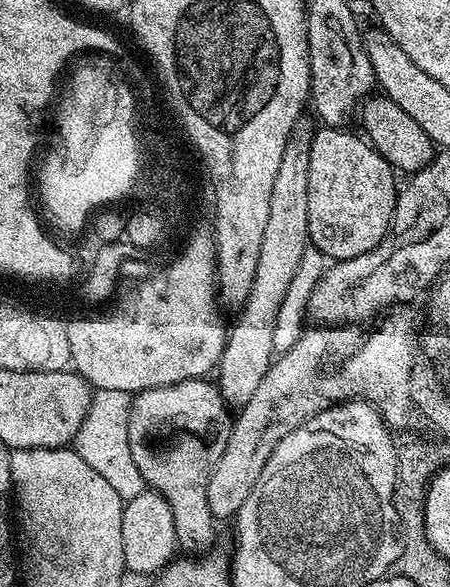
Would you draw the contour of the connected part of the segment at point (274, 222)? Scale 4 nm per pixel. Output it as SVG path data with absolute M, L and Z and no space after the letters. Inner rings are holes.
M305 119L298 120L283 147L283 159L279 159L279 171L275 171L275 184L271 187L271 208L267 214L267 228L263 231L263 243L259 247L259 263L255 263L255 279L244 305L240 306L241 318L237 326L230 328L225 340L225 350L217 364L215 378L221 388L220 400L226 406L240 411L255 395L263 375L275 360L273 339L278 334L277 316L287 304L291 281L299 269L303 251L310 244L307 227L307 167L311 159L311 143L314 130Z

